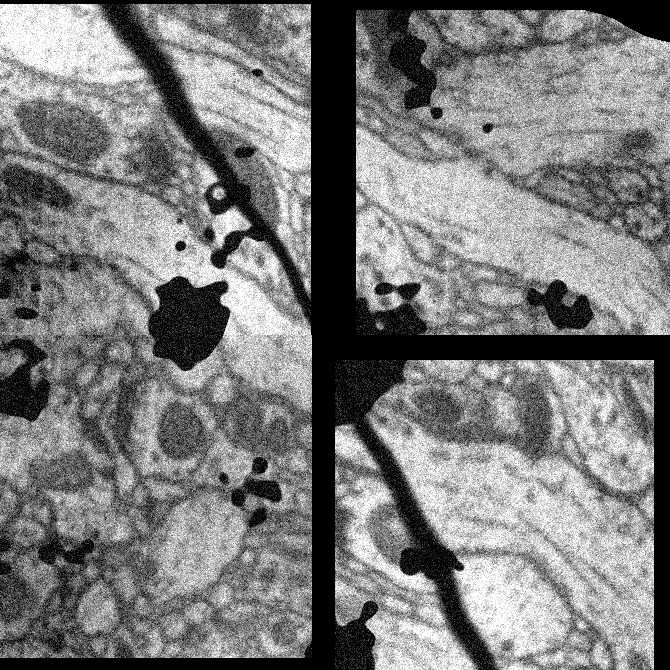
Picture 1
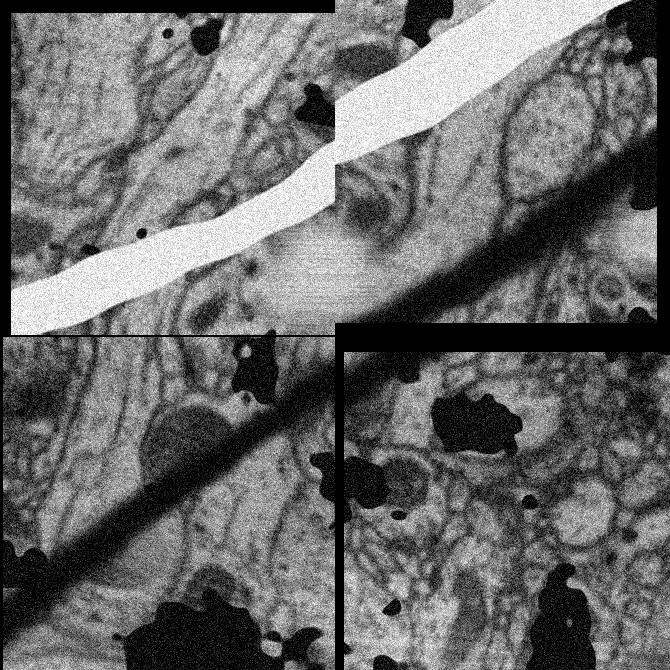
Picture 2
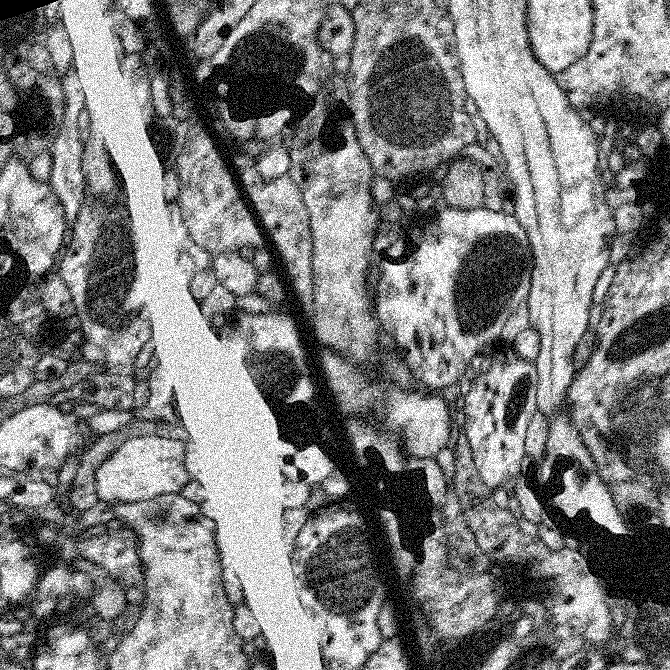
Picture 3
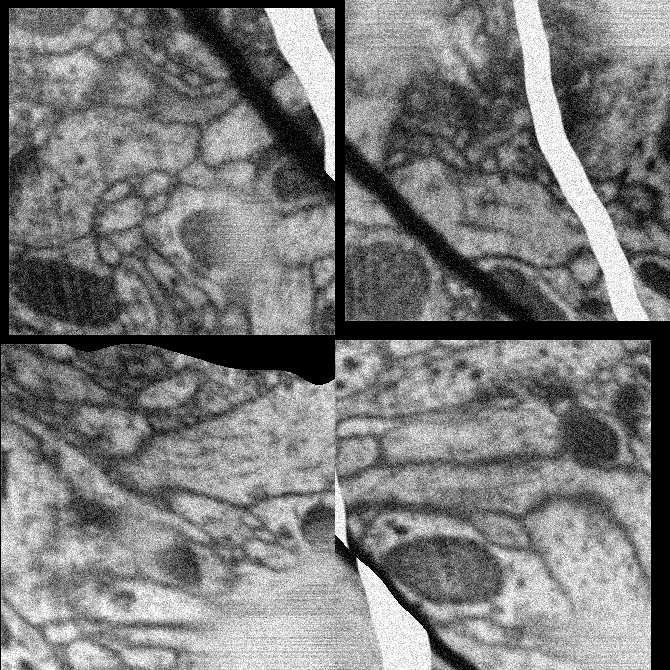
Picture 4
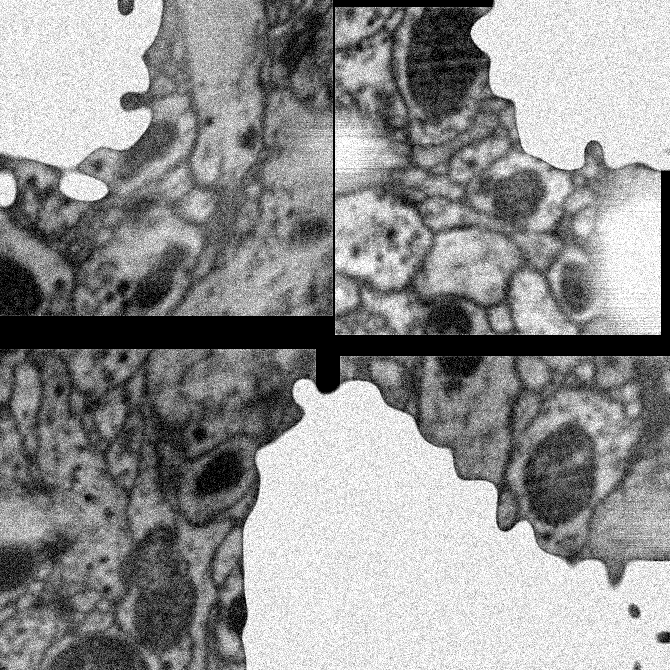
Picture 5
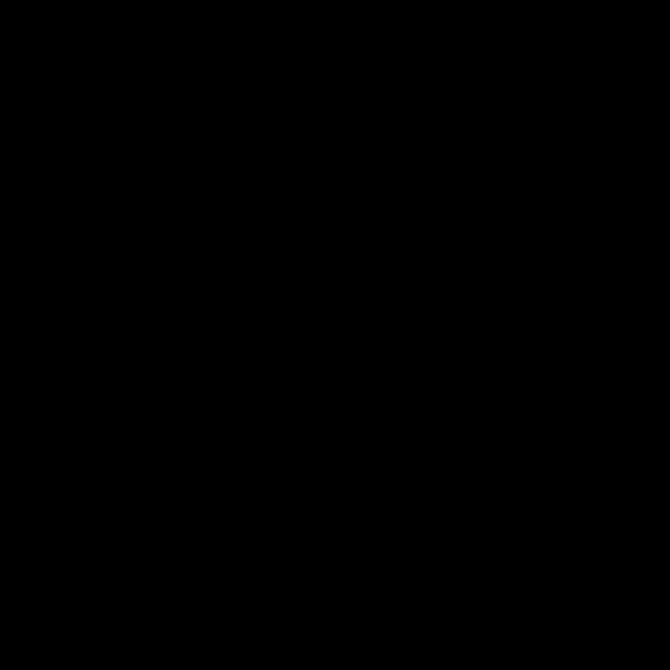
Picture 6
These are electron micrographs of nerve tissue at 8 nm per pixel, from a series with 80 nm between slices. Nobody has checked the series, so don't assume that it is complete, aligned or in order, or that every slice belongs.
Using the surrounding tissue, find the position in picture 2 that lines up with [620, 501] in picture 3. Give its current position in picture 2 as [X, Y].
[178, 108]

